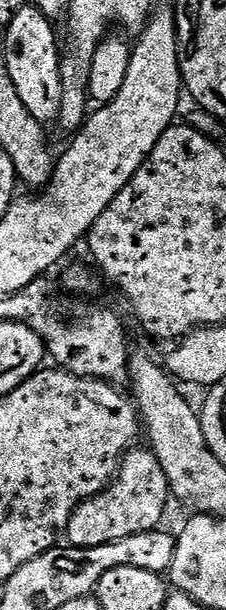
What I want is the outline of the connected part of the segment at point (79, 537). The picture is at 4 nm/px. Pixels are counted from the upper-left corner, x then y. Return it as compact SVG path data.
M135 446L123 457L115 474L115 479L107 485L104 492L98 492L92 500L84 500L75 507L69 518L65 540L73 548L92 548L129 538L133 534L156 531L167 512L167 500L171 487L167 485L165 470L157 462L150 447Z

